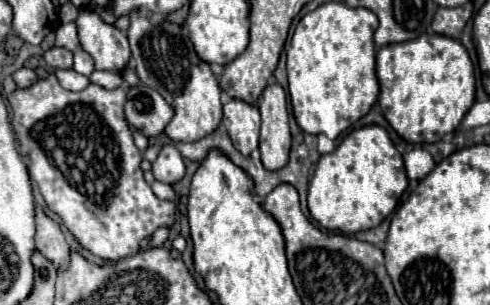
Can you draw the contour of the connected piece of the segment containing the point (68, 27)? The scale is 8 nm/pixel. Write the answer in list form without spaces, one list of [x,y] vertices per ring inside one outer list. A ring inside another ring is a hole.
[[[69,22],[63,24],[57,30],[57,38],[55,38],[55,46],[63,46],[67,50],[75,50],[79,46],[79,36],[77,36],[77,24]]]

